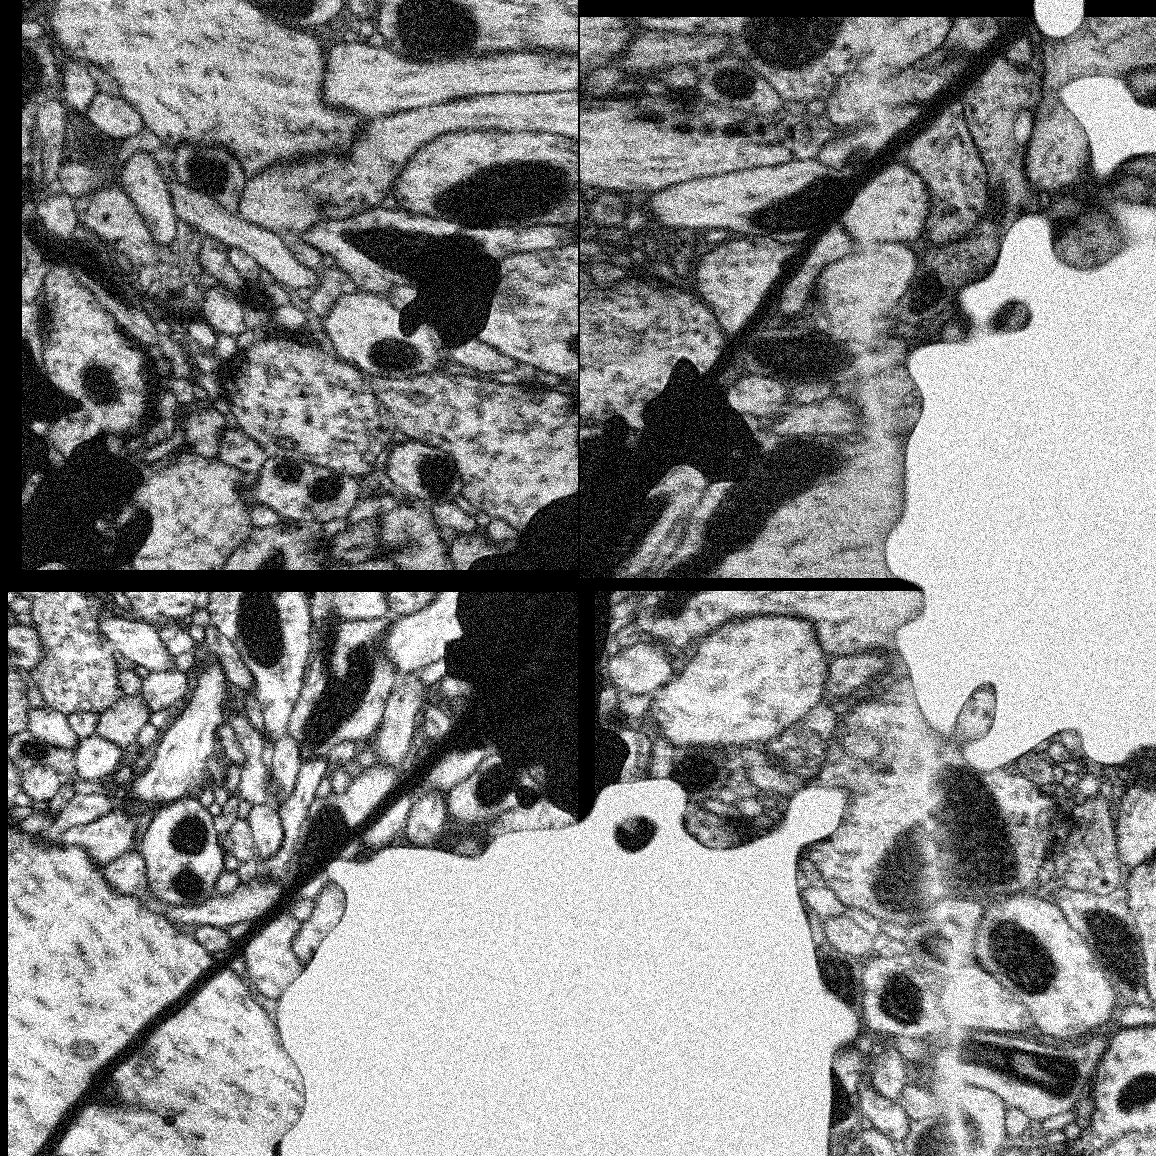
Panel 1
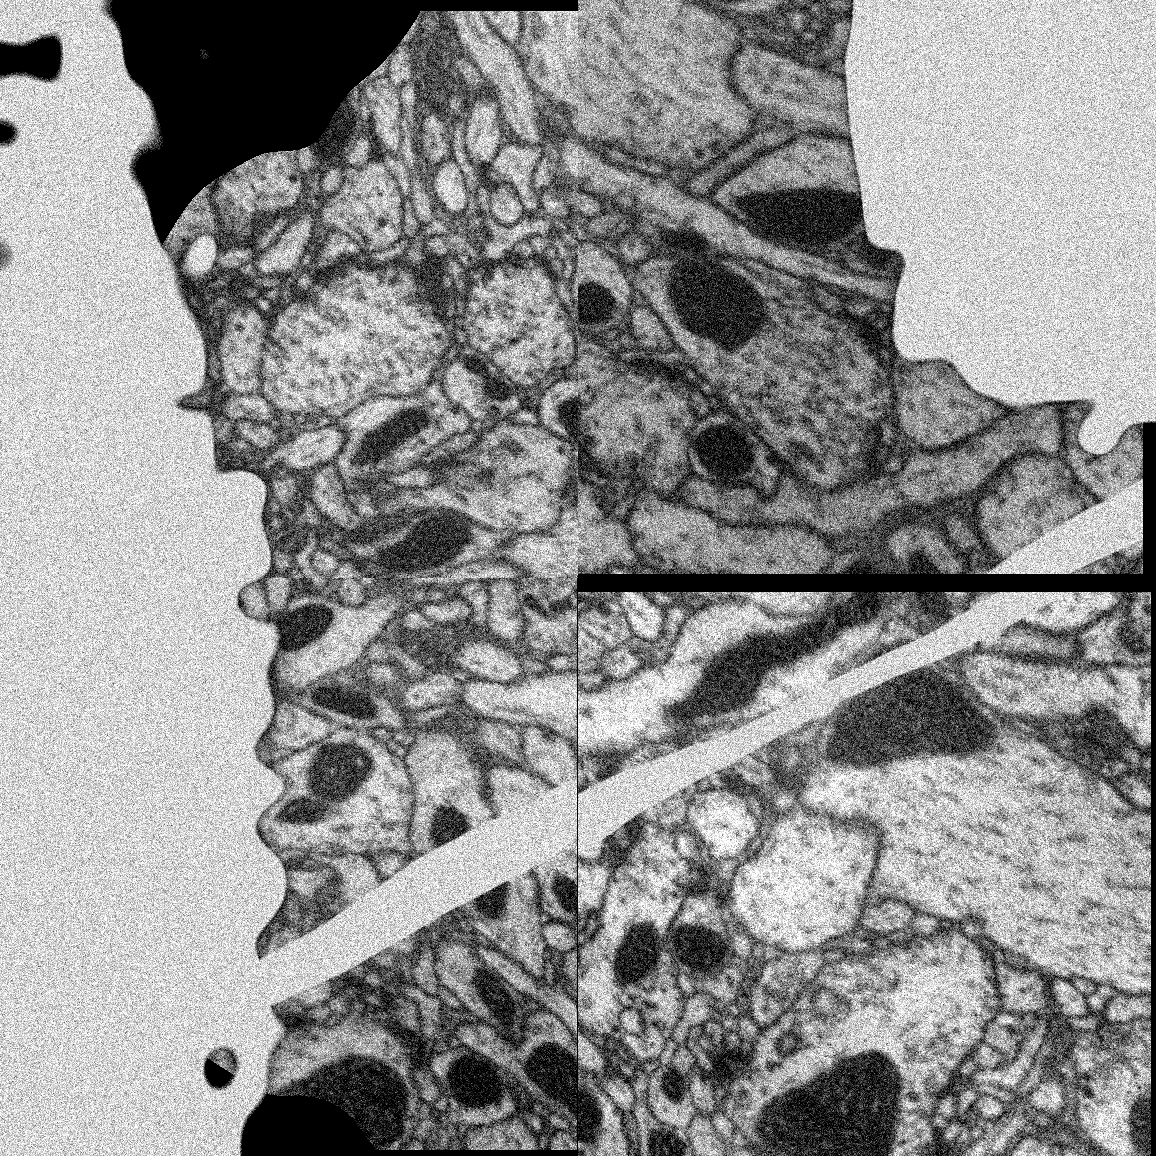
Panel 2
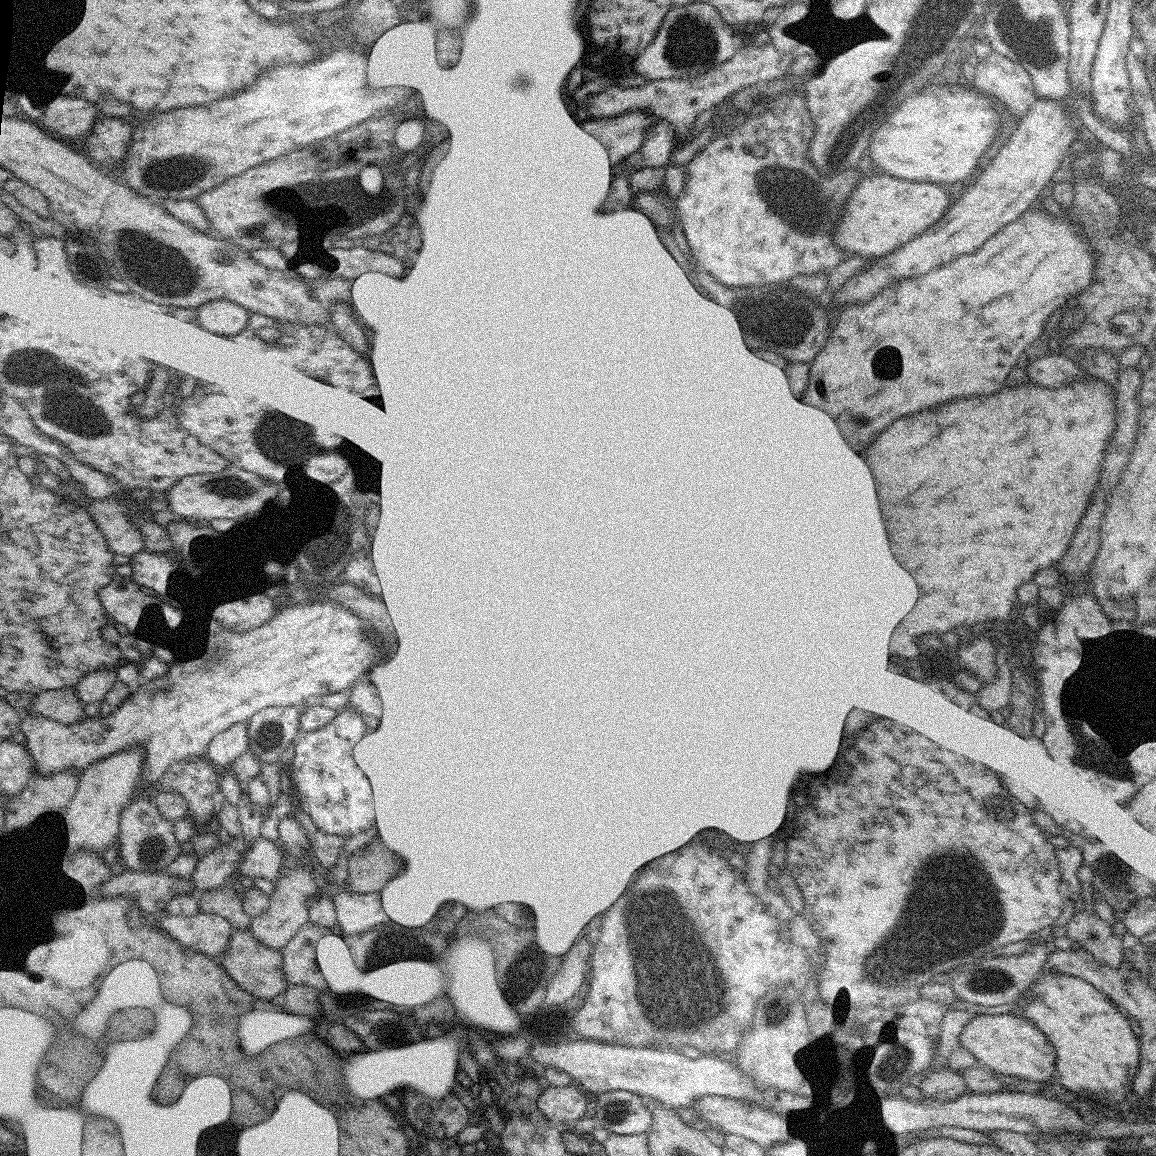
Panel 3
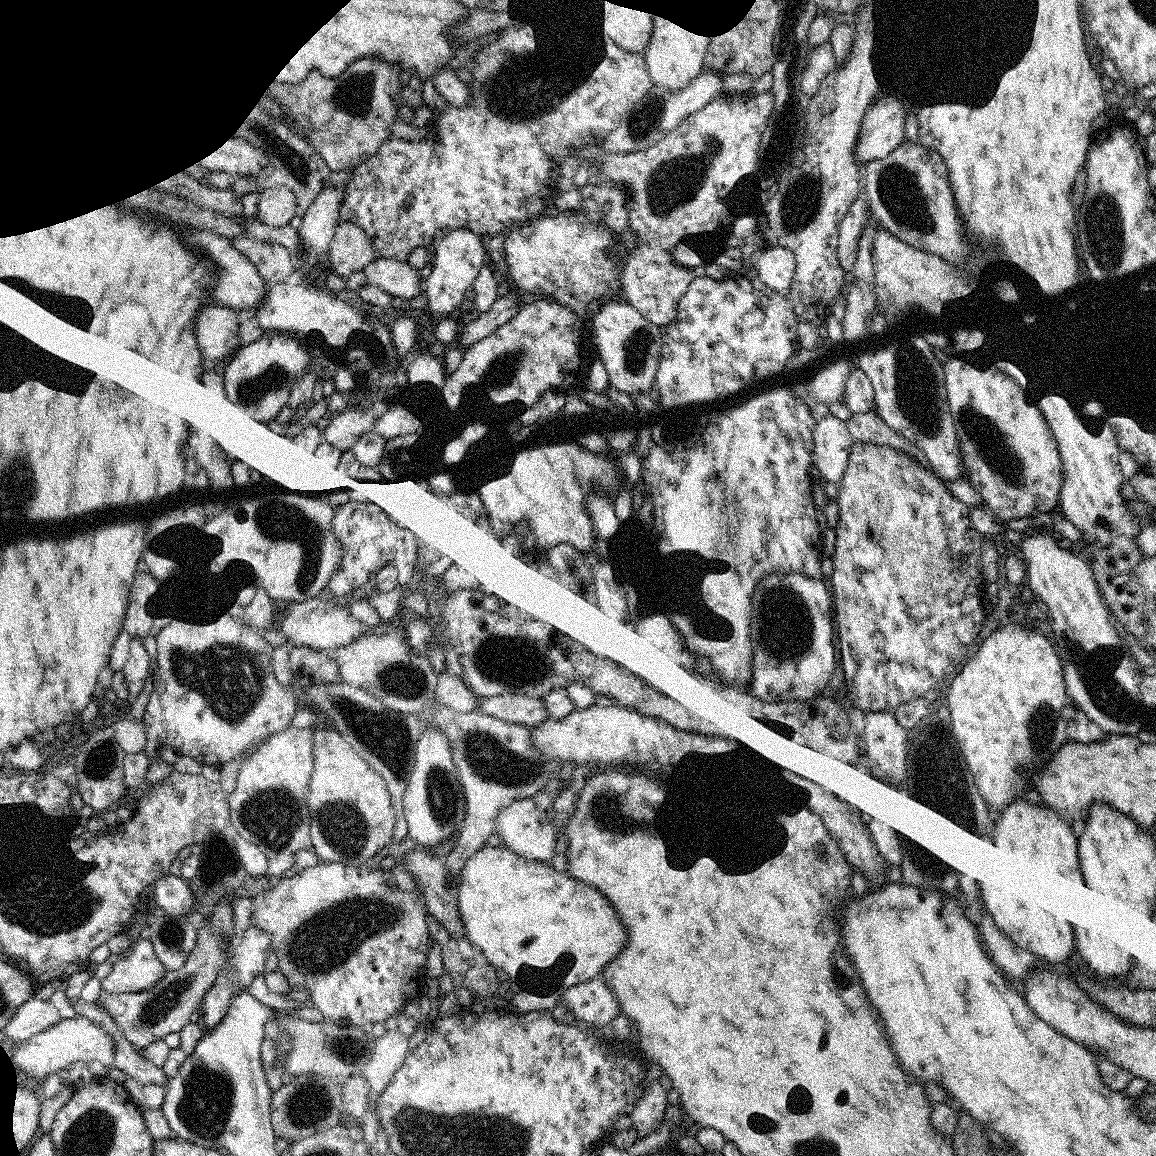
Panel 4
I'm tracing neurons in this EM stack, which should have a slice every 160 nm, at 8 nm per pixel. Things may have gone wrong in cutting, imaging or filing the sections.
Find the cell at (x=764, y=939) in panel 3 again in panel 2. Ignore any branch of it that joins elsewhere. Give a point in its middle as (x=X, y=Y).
(x=629, y=962)

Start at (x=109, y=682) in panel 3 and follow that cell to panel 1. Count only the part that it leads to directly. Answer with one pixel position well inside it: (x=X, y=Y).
(x=161, y=689)

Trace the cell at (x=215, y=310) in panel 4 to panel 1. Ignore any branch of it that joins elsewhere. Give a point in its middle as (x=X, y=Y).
(x=127, y=874)

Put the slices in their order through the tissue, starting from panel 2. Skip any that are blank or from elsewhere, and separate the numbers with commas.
2, 1, 4, 3

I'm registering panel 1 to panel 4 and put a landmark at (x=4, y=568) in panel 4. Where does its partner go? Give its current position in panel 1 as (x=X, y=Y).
(x=225, y=1132)

